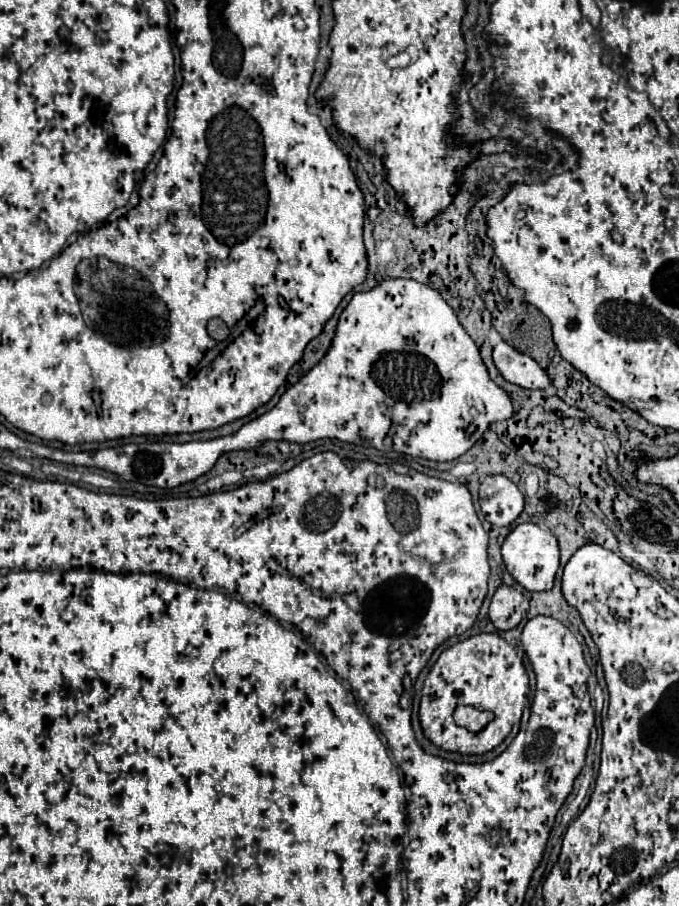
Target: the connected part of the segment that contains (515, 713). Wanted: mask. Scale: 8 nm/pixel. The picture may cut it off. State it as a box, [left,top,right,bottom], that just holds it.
[419,634,529,754]

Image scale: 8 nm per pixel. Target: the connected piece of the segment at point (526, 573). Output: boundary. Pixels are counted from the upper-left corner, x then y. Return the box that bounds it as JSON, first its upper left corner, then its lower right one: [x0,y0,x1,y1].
[501,524,559,592]

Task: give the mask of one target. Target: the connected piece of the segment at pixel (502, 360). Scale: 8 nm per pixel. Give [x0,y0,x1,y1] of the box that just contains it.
[493,342,553,390]

